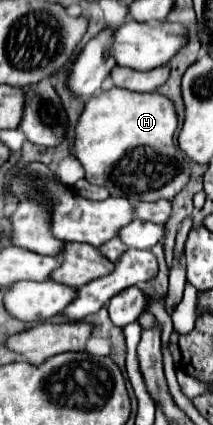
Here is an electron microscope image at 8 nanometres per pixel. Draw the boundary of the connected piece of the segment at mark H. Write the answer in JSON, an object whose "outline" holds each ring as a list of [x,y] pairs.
{"outline":[[[108,89],[86,101],[76,123],[74,157],[84,167],[84,179],[92,185],[104,185],[112,197],[128,197],[130,201],[172,201],[190,177],[190,165],[186,165],[186,157],[172,141],[176,127],[176,111],[168,97],[160,93]]]}

